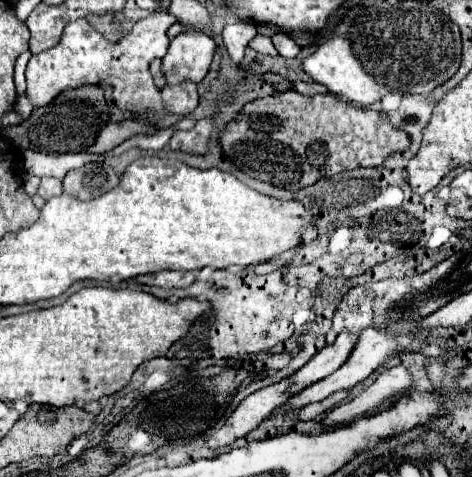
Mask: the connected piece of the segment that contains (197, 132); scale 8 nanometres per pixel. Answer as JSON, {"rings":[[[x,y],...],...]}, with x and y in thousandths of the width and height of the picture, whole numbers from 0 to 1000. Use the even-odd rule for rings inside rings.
{"rings":[[[434,252],[434,256],[417,256],[417,264],[405,277],[371,277],[362,285],[358,298],[358,314],[375,314],[375,319],[396,319],[396,323],[439,323],[443,306],[443,289],[451,277],[451,252]]]}

